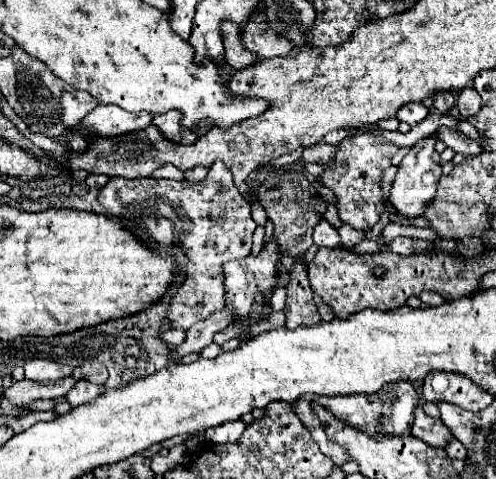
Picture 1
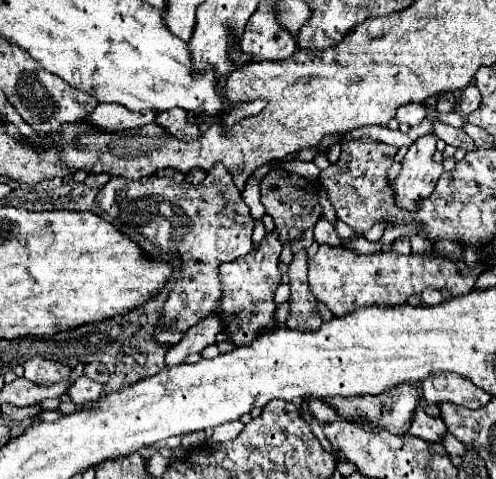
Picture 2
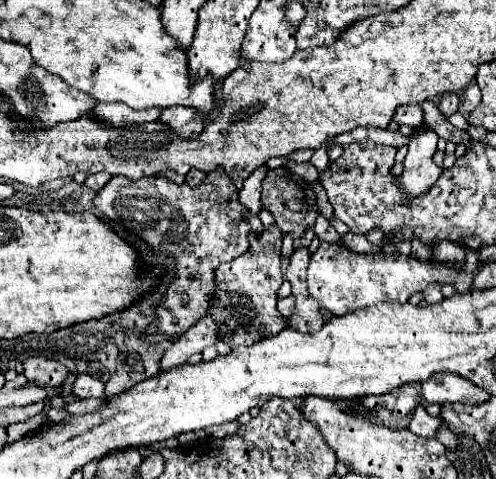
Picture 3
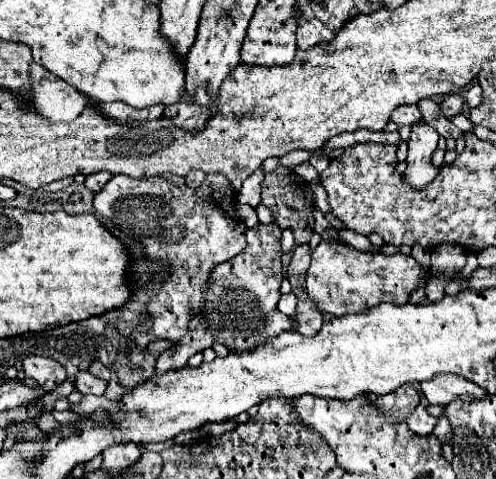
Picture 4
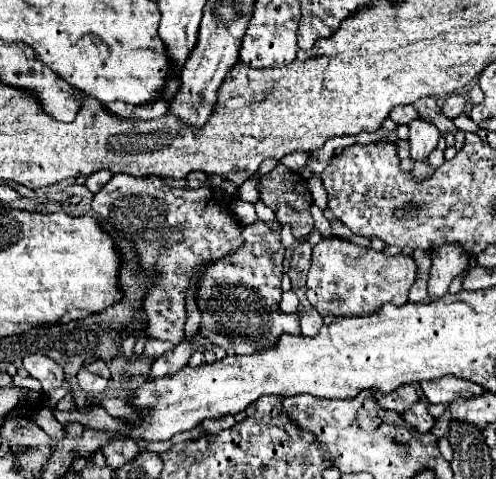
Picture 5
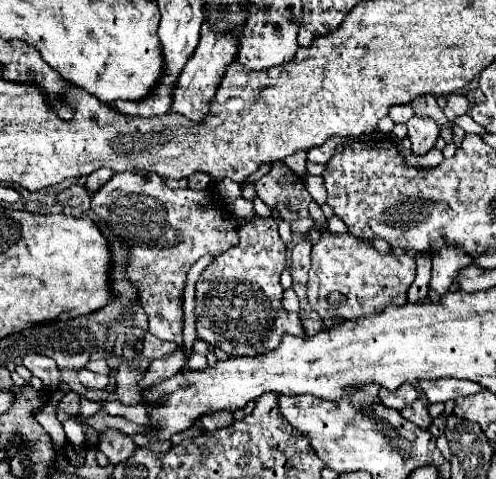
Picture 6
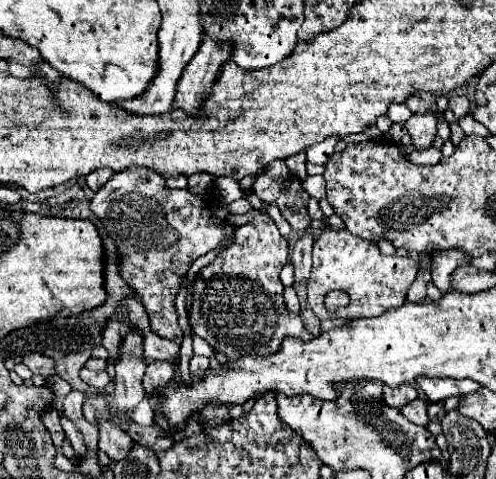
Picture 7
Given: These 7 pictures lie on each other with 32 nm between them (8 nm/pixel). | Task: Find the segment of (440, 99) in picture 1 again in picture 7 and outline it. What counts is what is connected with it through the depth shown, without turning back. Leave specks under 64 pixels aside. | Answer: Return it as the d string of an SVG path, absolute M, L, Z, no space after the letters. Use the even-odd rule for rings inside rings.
M448 94L448 108L444 112L444 118L452 124L458 118L466 116L470 112L470 102L466 96L458 96L458 94Z

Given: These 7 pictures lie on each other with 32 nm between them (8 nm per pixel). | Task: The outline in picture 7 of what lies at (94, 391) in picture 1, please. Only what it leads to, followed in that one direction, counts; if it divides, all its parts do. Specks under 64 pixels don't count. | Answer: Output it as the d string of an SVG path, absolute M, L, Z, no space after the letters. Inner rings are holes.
M88 368L80 370L80 378L82 378L82 382L86 382L88 386L98 388L98 390L104 390L108 386L108 382L110 382L110 378L108 378L106 372L92 372Z

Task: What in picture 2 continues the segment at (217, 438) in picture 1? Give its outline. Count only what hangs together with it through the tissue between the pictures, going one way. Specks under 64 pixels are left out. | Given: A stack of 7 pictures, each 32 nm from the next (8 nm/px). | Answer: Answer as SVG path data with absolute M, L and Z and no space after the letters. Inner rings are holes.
M240 420L236 422L228 422L228 424L222 424L222 426L216 426L210 430L210 438L214 442L226 442L226 440L234 440L240 432L242 432L244 424Z

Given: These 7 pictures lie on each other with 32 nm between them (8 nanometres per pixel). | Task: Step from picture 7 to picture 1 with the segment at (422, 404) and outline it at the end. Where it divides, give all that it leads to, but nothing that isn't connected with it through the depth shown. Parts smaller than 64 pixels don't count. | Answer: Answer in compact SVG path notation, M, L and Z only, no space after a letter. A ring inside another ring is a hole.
M418 406L414 412L412 436L424 440L428 446L434 446L434 448L444 448L452 440L452 432L444 426L444 422L426 416L422 406Z

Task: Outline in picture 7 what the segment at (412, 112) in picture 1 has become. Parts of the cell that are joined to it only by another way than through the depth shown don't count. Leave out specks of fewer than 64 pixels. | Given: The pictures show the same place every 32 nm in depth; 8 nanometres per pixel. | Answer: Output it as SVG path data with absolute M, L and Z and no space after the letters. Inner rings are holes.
M394 104L394 106L388 110L388 118L390 118L392 122L406 122L410 116L412 116L412 110L410 110L406 104Z

